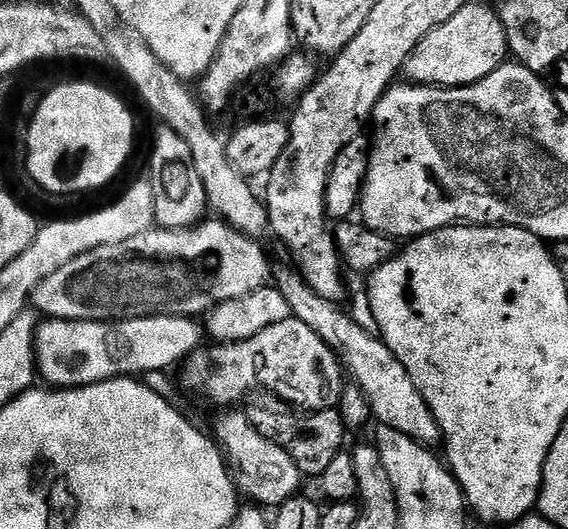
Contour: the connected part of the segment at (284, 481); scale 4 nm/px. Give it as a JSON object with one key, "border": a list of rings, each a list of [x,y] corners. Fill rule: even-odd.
{"border":[[[223,412],[215,422],[215,434],[213,438],[221,447],[230,469],[233,471],[234,481],[238,489],[247,494],[251,494],[250,501],[258,504],[260,507],[278,508],[284,506],[291,498],[300,493],[299,481],[301,475],[297,464],[277,444],[265,440],[261,432],[253,428],[253,424],[247,419],[243,412]],[[239,413],[239,414],[235,414]]]}

